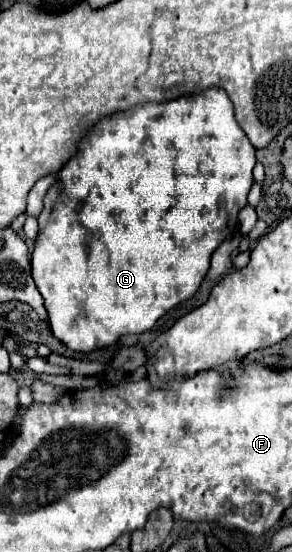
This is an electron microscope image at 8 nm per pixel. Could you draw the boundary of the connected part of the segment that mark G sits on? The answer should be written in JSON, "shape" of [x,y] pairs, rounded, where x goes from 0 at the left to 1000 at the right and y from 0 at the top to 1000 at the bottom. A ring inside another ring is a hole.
{"shape":[[[719,156],[685,170],[637,170],[630,178],[603,178],[589,185],[534,185],[534,188],[507,185],[507,192],[459,192],[452,199],[425,199],[425,207],[390,207],[384,214],[342,214],[342,221],[315,228],[315,243],[295,243],[288,257],[274,257],[274,272],[260,272],[260,279],[199,312],[192,333],[158,348],[151,380],[130,391],[137,420],[110,457],[110,504],[123,511],[130,529],[151,540],[151,558],[164,565],[178,605],[205,620],[219,620],[240,634],[260,638],[315,638],[329,630],[370,630],[397,623],[411,609],[479,605],[514,598],[534,587],[534,580],[562,572],[582,558],[610,554],[623,543],[658,540],[719,486],[726,457],[774,431],[767,428],[774,409],[781,409],[781,428],[795,428],[815,413],[808,391],[822,377],[849,370],[842,355],[863,341],[863,304],[877,297],[870,275],[877,275],[870,264],[856,261],[849,246],[801,214],[795,181],[781,178],[781,170],[767,170],[767,163],[747,163],[747,156]]]}

